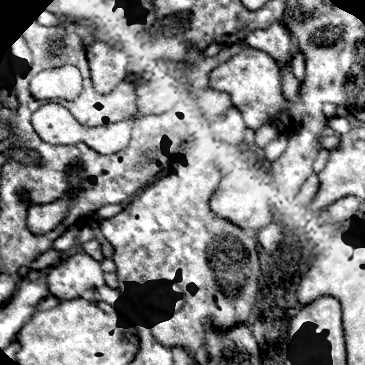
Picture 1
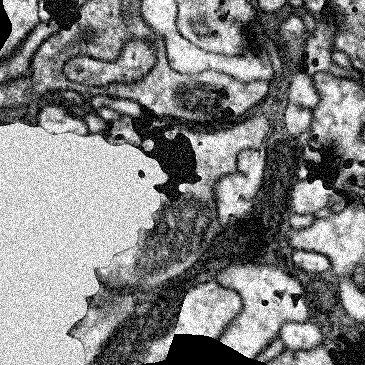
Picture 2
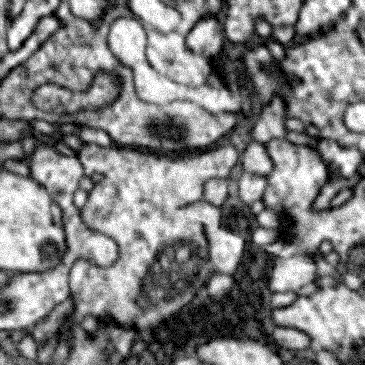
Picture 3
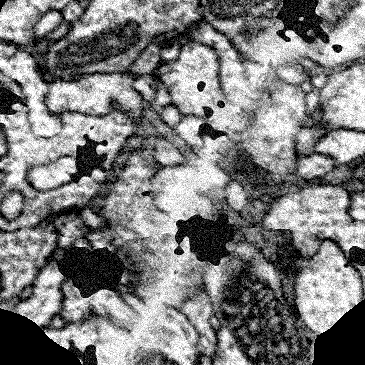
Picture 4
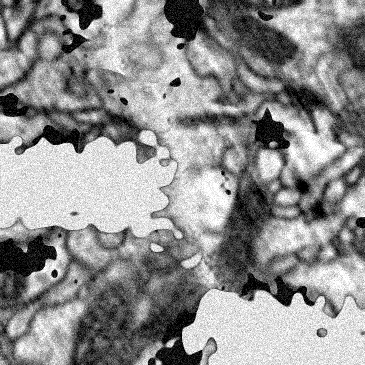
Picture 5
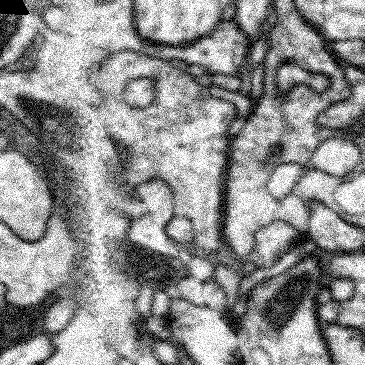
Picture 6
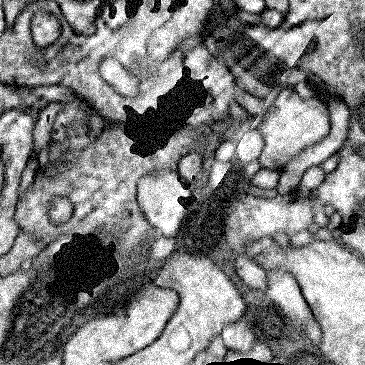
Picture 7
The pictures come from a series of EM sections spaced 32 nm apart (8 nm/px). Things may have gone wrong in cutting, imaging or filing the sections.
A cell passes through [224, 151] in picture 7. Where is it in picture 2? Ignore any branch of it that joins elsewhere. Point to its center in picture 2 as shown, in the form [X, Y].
[302, 90]

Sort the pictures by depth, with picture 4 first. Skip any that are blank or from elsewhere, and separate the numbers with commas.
4, 7, 5, 6, 1, 3, 2

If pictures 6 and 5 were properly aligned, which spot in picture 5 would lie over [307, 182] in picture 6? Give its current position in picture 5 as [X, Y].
[145, 30]

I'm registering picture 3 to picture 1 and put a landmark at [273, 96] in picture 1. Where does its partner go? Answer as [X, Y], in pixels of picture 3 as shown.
[299, 199]

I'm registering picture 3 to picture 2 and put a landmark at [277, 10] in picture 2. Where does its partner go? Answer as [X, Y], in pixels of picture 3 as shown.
[246, 40]

